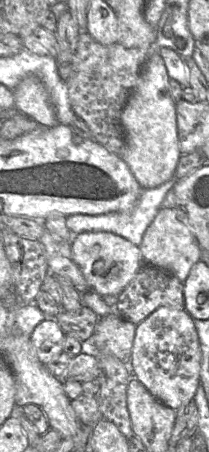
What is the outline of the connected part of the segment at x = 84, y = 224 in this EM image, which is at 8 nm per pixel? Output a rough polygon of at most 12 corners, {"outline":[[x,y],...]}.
{"outline":[[177,180],[143,189],[127,211],[73,214],[73,235],[111,232],[139,246]]}

